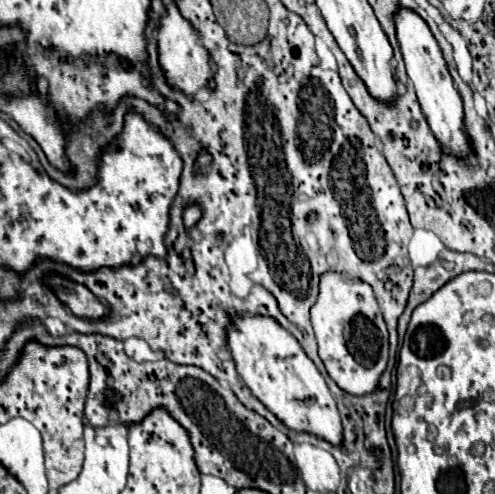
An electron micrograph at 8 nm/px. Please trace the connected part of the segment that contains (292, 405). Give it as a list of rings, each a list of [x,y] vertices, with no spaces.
[[[244,315],[228,329],[228,347],[236,361],[238,375],[248,389],[292,431],[312,433],[336,447],[344,443],[344,429],[336,399],[322,373],[302,351],[300,343],[270,317]]]

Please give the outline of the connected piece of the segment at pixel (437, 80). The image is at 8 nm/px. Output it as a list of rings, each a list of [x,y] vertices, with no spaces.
[[[400,9],[394,15],[394,21],[396,21],[396,35],[398,35],[402,55],[404,55],[408,77],[416,87],[420,107],[428,119],[428,125],[434,133],[434,137],[438,139],[444,153],[456,157],[458,161],[466,161],[474,149],[472,149],[472,137],[466,133],[466,125],[464,125],[462,97],[452,83],[452,77],[448,73],[446,61],[442,57],[442,51],[440,51],[434,35],[430,33],[428,25],[416,13],[412,13],[408,9]]]

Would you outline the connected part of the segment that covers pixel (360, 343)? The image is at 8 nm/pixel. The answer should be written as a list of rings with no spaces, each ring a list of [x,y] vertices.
[[[338,273],[322,275],[320,295],[312,307],[312,325],[318,341],[318,355],[336,385],[358,397],[374,393],[388,363],[388,329],[372,287],[362,281],[348,283]]]

